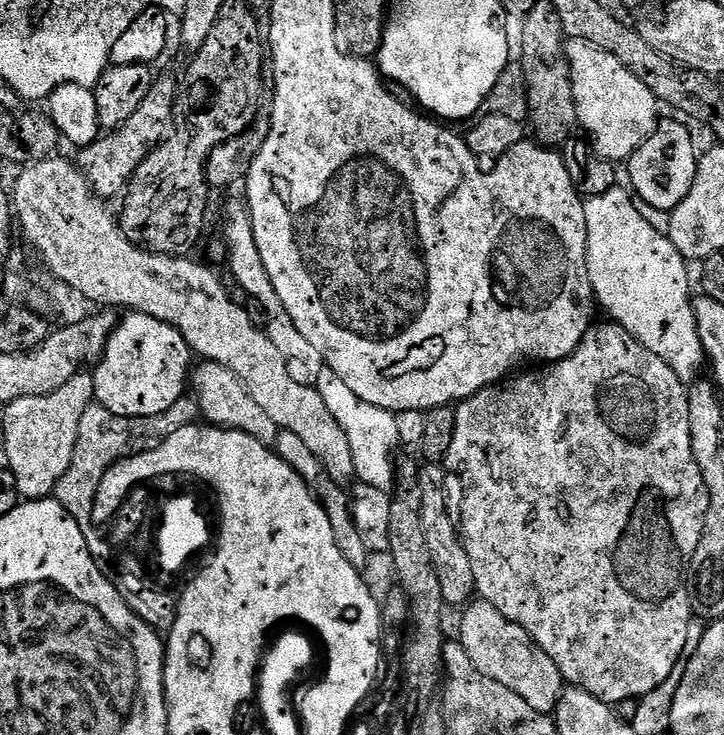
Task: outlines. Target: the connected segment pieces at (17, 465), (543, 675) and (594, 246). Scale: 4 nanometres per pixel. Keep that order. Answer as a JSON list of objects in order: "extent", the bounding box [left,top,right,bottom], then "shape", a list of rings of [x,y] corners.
[{"extent":[3,370,95,501],"shape":[[[81,370],[62,386],[62,390],[45,396],[18,398],[3,409],[6,468],[14,474],[25,501],[47,500],[56,492],[58,482],[66,470],[70,470],[74,458],[78,422],[82,422],[82,414],[93,403],[95,395],[92,372]]]},{"extent":[458,598,564,714],"shape":[[[479,598],[473,599],[463,609],[463,612],[458,644],[459,647],[466,650],[466,654],[470,654],[470,662],[474,662],[474,666],[478,666],[478,670],[482,670],[482,674],[486,674],[486,678],[494,678],[494,682],[502,682],[502,686],[506,686],[506,690],[514,690],[514,694],[526,698],[526,702],[530,702],[530,706],[534,706],[534,710],[550,714],[555,709],[556,701],[559,700],[564,689],[563,676],[553,659],[533,642],[532,638],[526,634],[526,630],[522,630],[522,626],[507,620],[501,612],[494,610],[494,606],[490,606],[490,602]]]},{"extent":[584,186,706,381],"shape":[[[617,186],[606,190],[606,194],[589,196],[584,200],[588,273],[596,303],[608,315],[605,317],[611,323],[619,324],[642,346],[646,346],[646,350],[658,354],[658,358],[662,358],[662,362],[666,362],[666,366],[670,366],[670,370],[674,370],[680,380],[695,381],[701,375],[700,367],[703,364],[705,367],[706,357],[692,309],[694,291],[688,285],[689,261],[685,260],[674,242],[670,242],[661,229],[659,232],[646,217],[640,216],[636,209],[637,201],[630,195],[629,189],[624,188]]]}]

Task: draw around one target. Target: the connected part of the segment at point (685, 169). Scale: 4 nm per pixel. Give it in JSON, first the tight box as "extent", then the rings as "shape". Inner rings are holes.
{"extent":[626,119,698,214],"shape":[[[661,119],[651,138],[633,154],[632,159],[626,164],[628,176],[632,179],[631,191],[641,201],[644,199],[650,207],[657,208],[658,211],[664,212],[663,214],[671,213],[672,209],[678,206],[678,202],[686,198],[694,182],[698,159],[696,144],[688,133],[689,125],[679,119],[676,120]]]}

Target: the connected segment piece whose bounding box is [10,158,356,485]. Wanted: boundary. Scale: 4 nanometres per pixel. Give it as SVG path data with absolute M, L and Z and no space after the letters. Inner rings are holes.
M49 158L27 165L21 171L24 173L16 180L16 189L13 187L10 192L15 223L19 231L20 228L24 231L25 238L36 247L37 254L44 259L43 267L56 279L74 287L79 293L86 294L99 306L107 306L112 310L141 312L174 326L178 334L186 338L197 357L226 366L226 370L235 374L246 386L250 398L254 398L254 402L262 406L266 418L272 421L277 429L298 434L302 442L310 446L310 450L322 462L326 474L330 474L336 484L343 485L347 476L355 477L350 442L346 442L342 426L334 422L334 414L326 410L326 402L322 402L315 388L301 386L294 382L294 378L290 378L290 370L286 370L286 358L278 354L278 346L270 342L267 331L261 325L259 328L248 317L246 309L239 308L232 301L232 296L224 289L223 282L211 272L213 269L207 263L195 264L192 258L162 256L158 252L149 252L147 248L130 243L121 230L117 217L108 213L105 201L93 192L79 167L73 161L71 164L68 160L60 159Z

